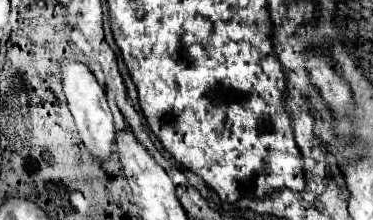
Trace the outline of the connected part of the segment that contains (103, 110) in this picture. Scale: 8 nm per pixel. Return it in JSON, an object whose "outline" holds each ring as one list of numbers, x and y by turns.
{"outline":[[64,58,64,60,60,60,60,70,62,70,62,86,64,86,66,100,68,100,68,108,76,120,82,142,96,158,106,160,114,148,114,120,112,120,112,112,106,102,106,94,104,94,102,86,98,84,98,80,90,72,90,68,82,62]]}

